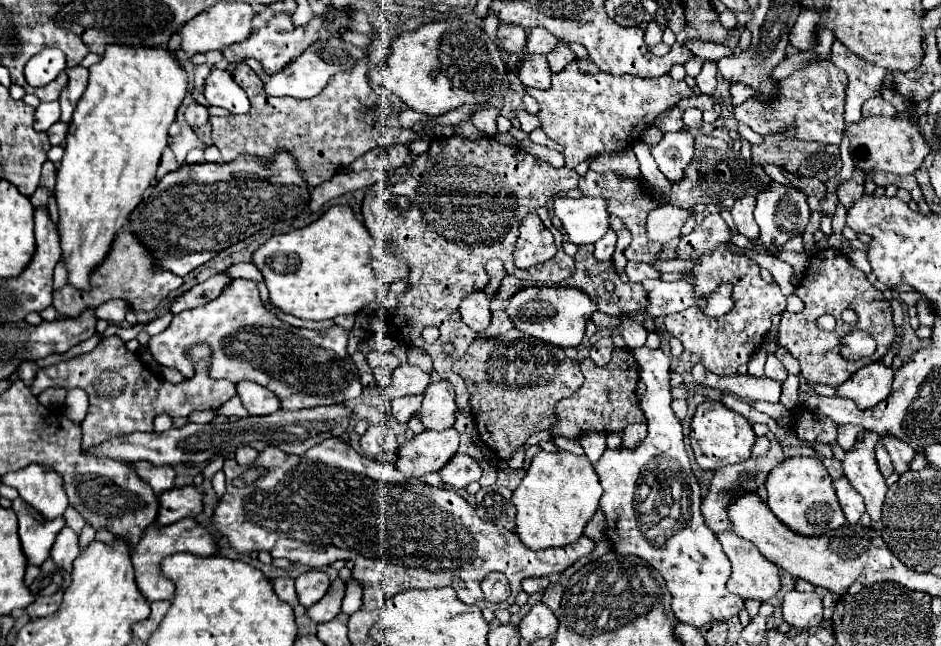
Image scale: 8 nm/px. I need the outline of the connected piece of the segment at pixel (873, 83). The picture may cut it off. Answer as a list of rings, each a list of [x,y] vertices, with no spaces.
[[[834,41],[830,61],[840,69],[844,69],[848,75],[846,113],[844,113],[846,127],[848,127],[852,121],[862,119],[862,113],[860,113],[862,103],[876,93],[876,89],[884,83],[888,71],[856,57],[852,51],[846,49],[846,45],[840,45],[840,41]]]

